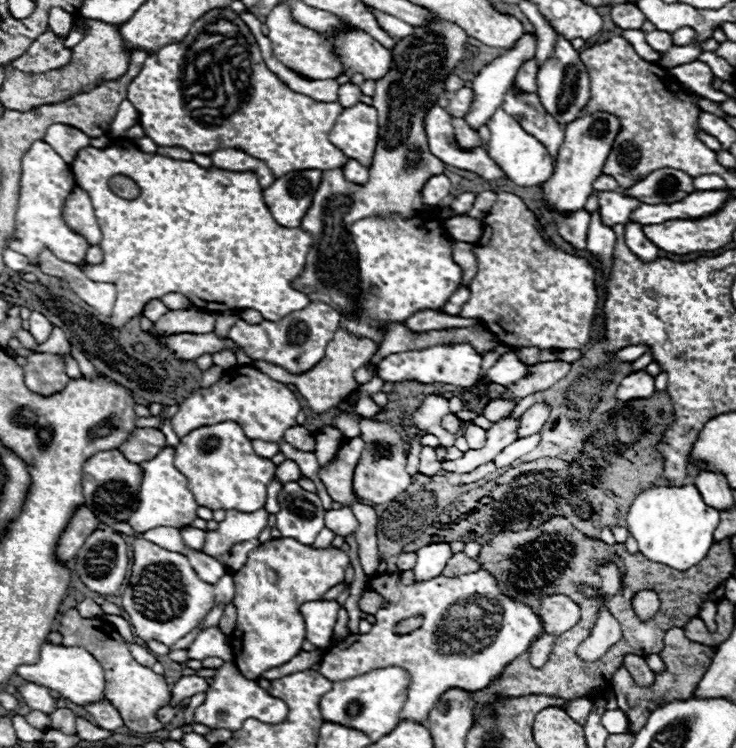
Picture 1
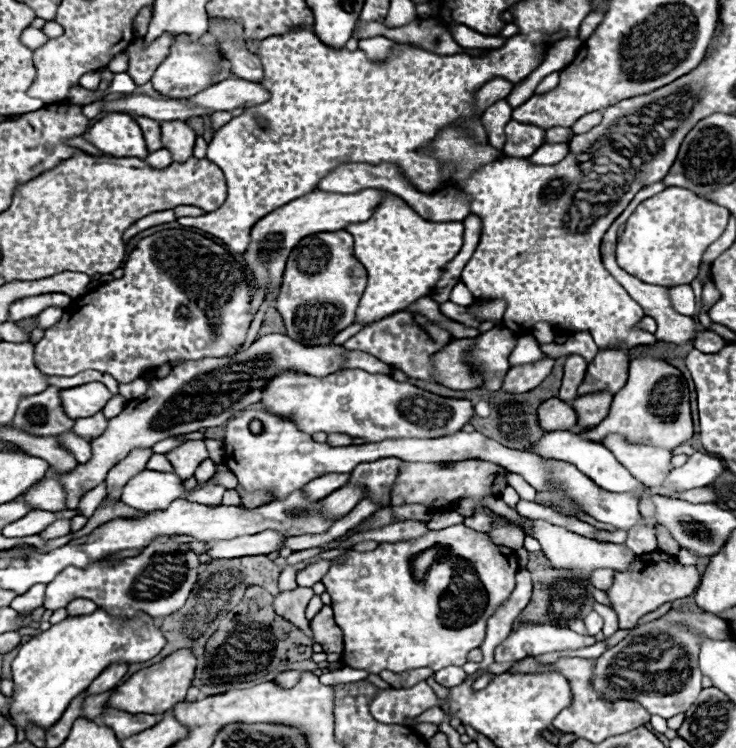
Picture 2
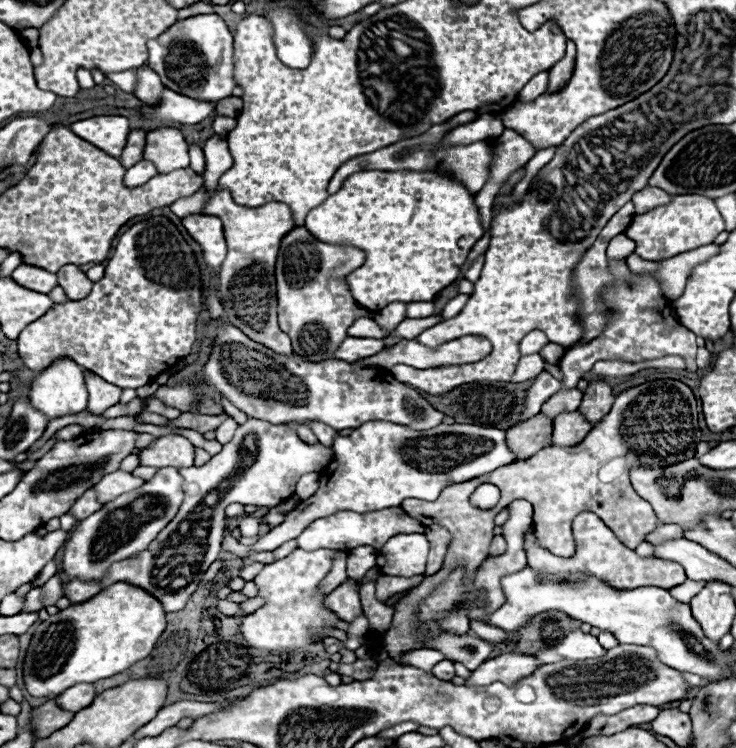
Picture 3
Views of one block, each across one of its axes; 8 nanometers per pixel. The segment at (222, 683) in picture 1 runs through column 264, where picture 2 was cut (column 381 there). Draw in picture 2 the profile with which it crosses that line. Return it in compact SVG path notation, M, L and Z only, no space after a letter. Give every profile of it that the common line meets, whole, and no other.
M422 680L412 688L380 690L370 702L370 712L382 724L404 724L406 720L418 718L432 706L440 706L440 700Z

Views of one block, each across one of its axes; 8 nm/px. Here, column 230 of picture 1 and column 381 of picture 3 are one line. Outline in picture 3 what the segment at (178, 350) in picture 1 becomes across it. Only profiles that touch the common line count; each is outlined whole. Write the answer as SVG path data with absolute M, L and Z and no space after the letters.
M346 338L340 348L336 350L334 358L336 360L344 360L348 364L356 364L364 358L370 358L374 354L378 354L384 348L382 340L360 340L360 338Z

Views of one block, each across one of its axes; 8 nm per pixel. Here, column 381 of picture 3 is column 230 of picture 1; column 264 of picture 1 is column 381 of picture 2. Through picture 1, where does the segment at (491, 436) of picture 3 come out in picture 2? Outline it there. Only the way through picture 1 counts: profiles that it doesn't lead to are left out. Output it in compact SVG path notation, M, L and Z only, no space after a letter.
M382 458L376 462L358 464L358 468L354 468L352 472L350 482L366 484L366 498L374 496L376 502L384 504L390 500L390 492L398 476L398 466L400 466L398 458Z

